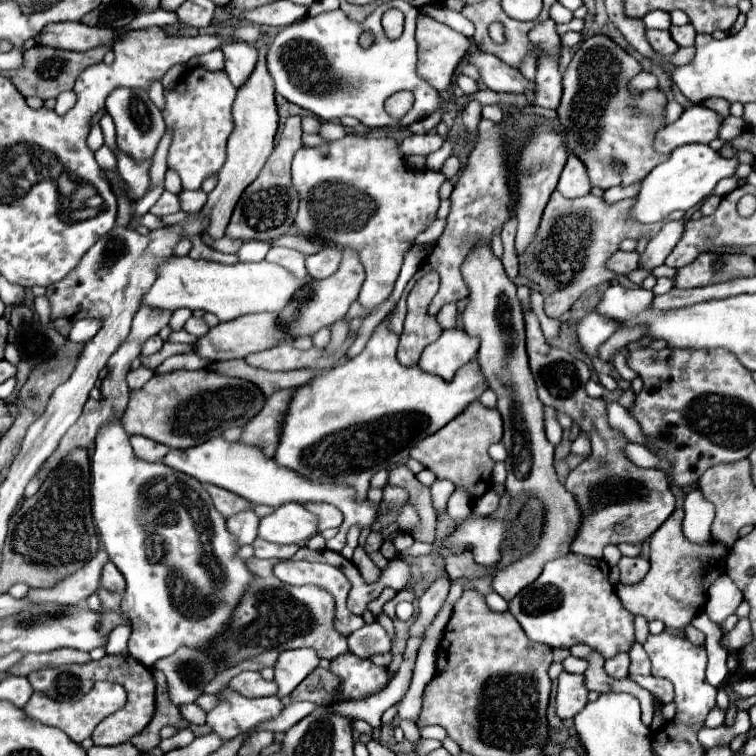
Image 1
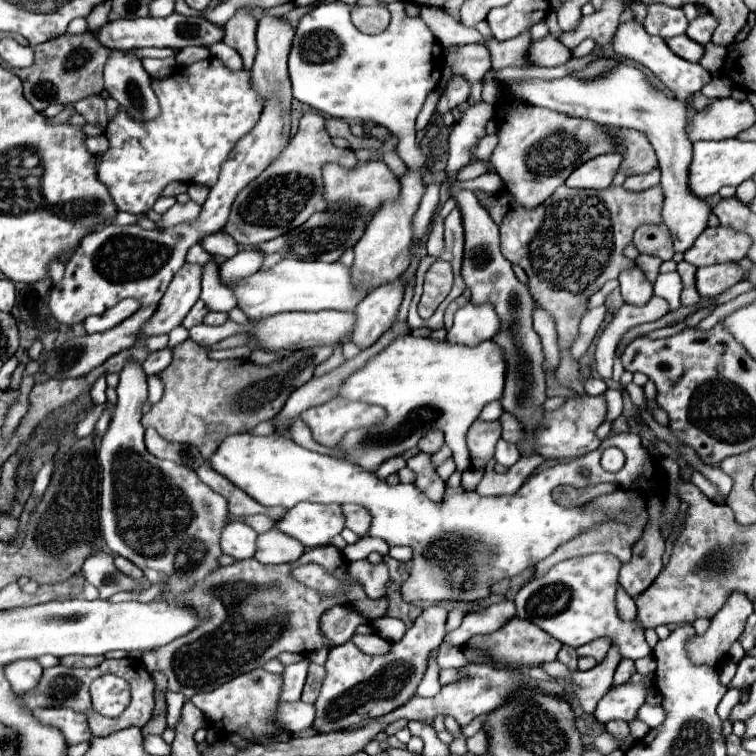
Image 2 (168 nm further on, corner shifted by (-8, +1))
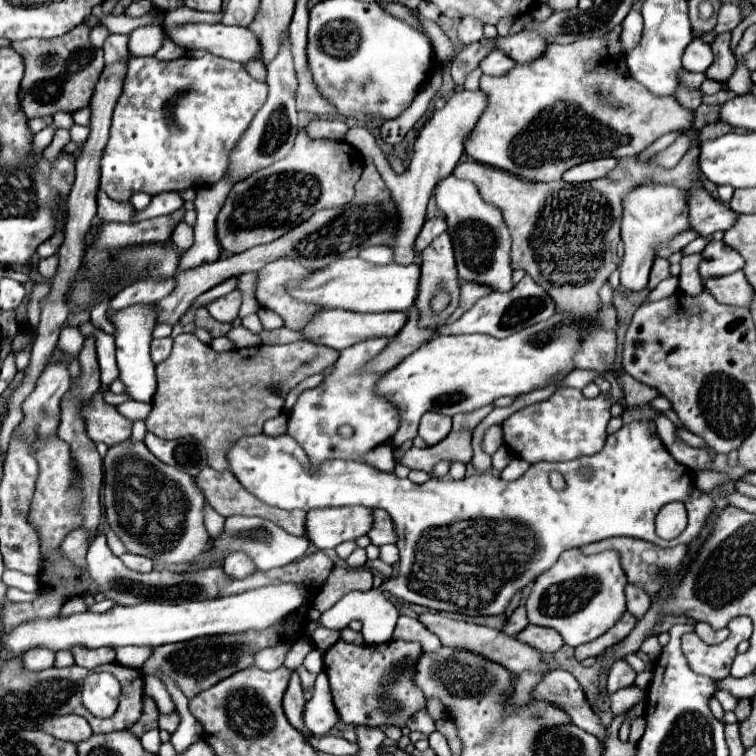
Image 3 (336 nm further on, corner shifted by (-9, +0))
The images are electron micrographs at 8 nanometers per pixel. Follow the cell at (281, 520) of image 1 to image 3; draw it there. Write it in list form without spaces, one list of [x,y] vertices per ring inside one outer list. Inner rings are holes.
[[[365,506],[319,508],[307,512],[307,538],[319,548],[335,548],[341,542],[357,540],[373,528],[373,510]]]

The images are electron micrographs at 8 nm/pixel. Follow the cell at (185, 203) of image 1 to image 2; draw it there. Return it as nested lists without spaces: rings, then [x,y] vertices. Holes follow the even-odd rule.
[[[188,201],[188,203],[176,203],[172,209],[168,209],[168,213],[162,215],[162,221],[158,223],[160,229],[164,227],[172,227],[184,221],[192,221],[196,219],[196,215],[200,213],[200,205],[196,201]]]

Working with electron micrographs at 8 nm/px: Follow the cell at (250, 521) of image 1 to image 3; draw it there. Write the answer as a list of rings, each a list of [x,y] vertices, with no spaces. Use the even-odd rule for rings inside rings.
[[[235,552],[225,558],[223,570],[225,570],[225,574],[229,574],[229,578],[247,578],[247,574],[255,572],[255,564],[245,554]]]

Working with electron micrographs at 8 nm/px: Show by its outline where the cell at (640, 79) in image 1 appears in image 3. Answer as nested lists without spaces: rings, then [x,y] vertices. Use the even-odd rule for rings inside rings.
[[[701,188],[687,192],[687,206],[691,228],[701,236],[711,236],[717,230],[729,230],[739,218],[739,214],[723,206],[719,200],[711,198],[707,190]]]

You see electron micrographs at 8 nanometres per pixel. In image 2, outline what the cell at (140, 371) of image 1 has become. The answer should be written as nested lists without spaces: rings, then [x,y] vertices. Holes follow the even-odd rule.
[[[162,349],[156,353],[150,353],[148,359],[142,363],[142,369],[146,375],[156,375],[160,373],[164,367],[168,367],[172,361],[172,351],[170,349]]]

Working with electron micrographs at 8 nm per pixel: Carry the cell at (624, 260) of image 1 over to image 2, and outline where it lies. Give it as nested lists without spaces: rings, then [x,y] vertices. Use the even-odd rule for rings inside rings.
[[[638,255],[636,257],[636,265],[646,273],[648,281],[656,281],[656,275],[658,275],[658,267],[662,265],[662,259],[658,257],[652,257],[652,255]]]

